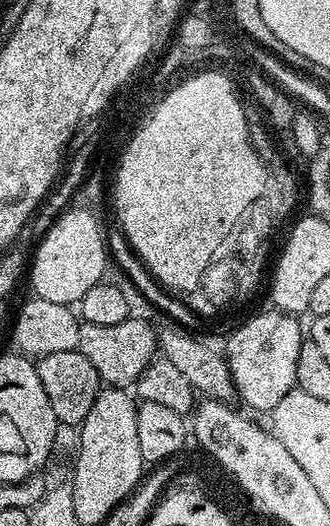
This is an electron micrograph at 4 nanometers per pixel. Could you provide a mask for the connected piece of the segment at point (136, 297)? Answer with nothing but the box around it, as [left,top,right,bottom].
[101,262,237,402]

